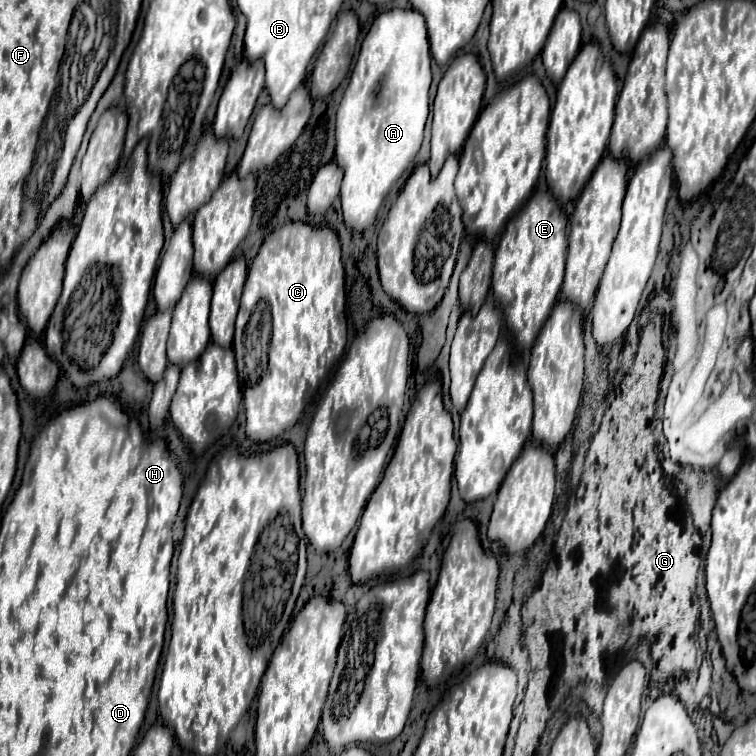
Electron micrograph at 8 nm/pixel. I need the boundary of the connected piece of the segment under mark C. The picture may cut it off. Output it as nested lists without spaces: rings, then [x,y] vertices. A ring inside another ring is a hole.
[[[286,224],[278,230],[274,230],[262,244],[258,256],[254,258],[248,280],[246,280],[240,310],[246,316],[246,312],[254,312],[256,304],[260,300],[268,300],[272,308],[272,340],[268,350],[268,370],[262,374],[262,380],[244,390],[244,408],[246,408],[246,436],[252,442],[268,442],[280,434],[284,434],[288,428],[296,426],[300,416],[304,414],[304,408],[308,406],[310,398],[318,392],[330,370],[340,362],[348,330],[346,330],[345,311],[345,272],[342,263],[342,254],[338,236],[332,228],[312,228],[308,224]]]

